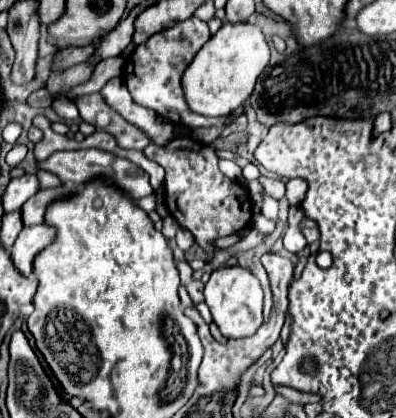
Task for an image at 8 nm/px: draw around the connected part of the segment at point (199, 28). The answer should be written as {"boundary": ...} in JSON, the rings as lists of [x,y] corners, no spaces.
{"boundary":[[[191,17],[191,19],[185,19],[173,27],[167,27],[163,31],[151,35],[145,43],[137,45],[135,51],[127,57],[125,73],[123,73],[123,81],[125,81],[133,101],[157,111],[161,117],[169,119],[175,125],[185,125],[191,129],[223,123],[225,119],[207,119],[207,117],[199,117],[199,115],[191,113],[183,99],[183,91],[181,91],[181,75],[183,75],[185,67],[193,61],[193,57],[209,41],[209,37],[211,37],[211,33],[209,33],[207,23],[197,17]]]}

